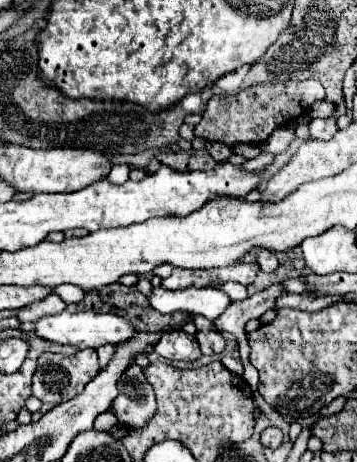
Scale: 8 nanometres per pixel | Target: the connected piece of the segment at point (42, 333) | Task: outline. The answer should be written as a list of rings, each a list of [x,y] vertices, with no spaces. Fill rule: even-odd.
[[[62,311],[58,315],[50,315],[50,317],[42,317],[40,321],[36,321],[36,335],[52,341],[52,343],[60,343],[60,345],[72,345],[78,349],[98,349],[100,345],[118,345],[128,341],[130,337],[136,335],[136,327],[118,315],[112,313],[94,313],[94,311],[82,311],[82,313],[70,313],[70,311]]]

